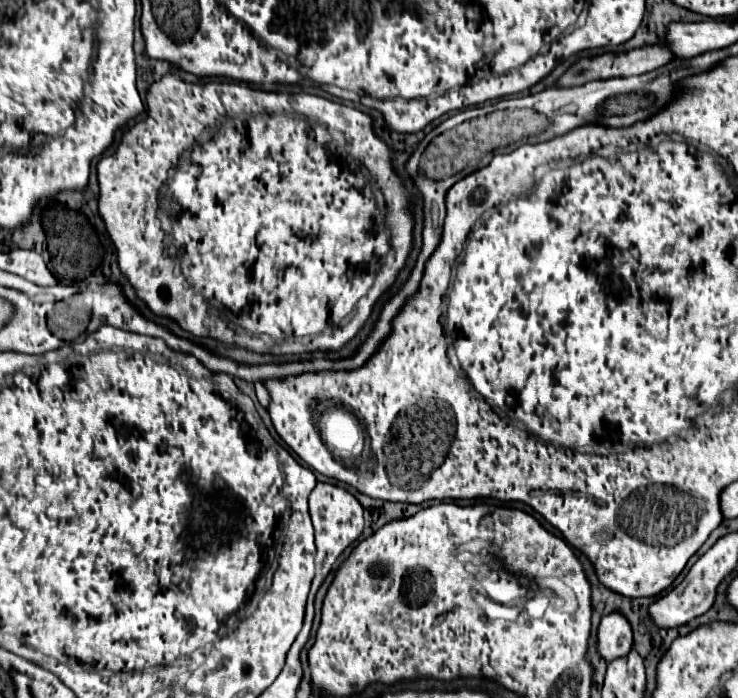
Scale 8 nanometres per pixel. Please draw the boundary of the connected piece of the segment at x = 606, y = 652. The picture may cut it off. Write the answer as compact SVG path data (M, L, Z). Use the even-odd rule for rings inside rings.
M612 612L602 618L602 622L598 626L596 648L602 656L602 660L606 660L606 662L622 658L632 650L632 628L622 614Z

